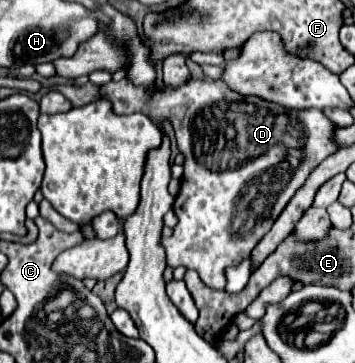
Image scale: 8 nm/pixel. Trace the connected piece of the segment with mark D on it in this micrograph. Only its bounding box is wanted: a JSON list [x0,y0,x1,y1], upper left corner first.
[100,78,338,290]

